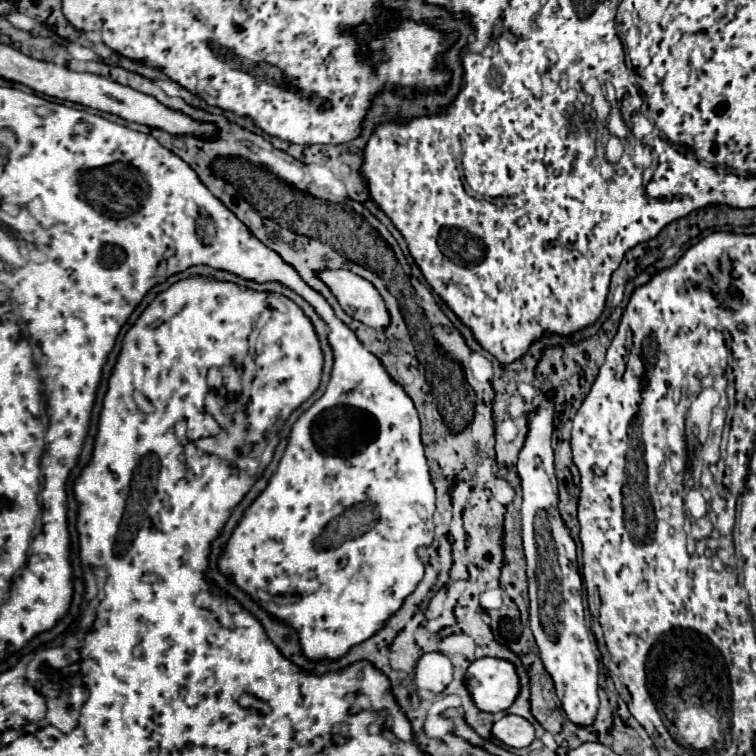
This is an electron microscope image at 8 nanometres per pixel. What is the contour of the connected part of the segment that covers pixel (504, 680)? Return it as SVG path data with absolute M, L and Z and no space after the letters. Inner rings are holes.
M498 658L474 660L466 670L466 688L480 712L502 712L512 706L520 684L510 662Z

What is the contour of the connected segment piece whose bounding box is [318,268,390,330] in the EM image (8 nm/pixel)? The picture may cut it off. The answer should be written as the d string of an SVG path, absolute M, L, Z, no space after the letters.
M330 268L320 270L318 278L330 288L342 310L354 320L360 320L362 324L376 330L390 324L384 300L368 280L352 274L350 270Z

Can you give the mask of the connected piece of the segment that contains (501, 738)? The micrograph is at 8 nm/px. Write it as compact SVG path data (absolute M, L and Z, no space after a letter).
M508 714L492 726L492 736L508 748L526 748L534 740L534 726L520 716Z

